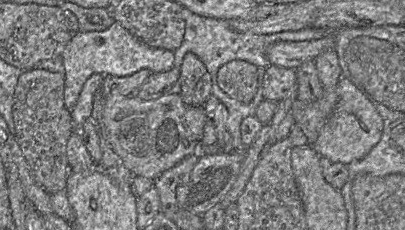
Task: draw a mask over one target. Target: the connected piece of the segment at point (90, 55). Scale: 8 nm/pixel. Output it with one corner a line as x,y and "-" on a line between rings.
114,22
104,31
79,31
67,44
61,57
65,68
64,103
69,111
75,107
85,82
92,74
127,76
141,69
148,69
154,74
174,67
173,51
146,45
119,22

